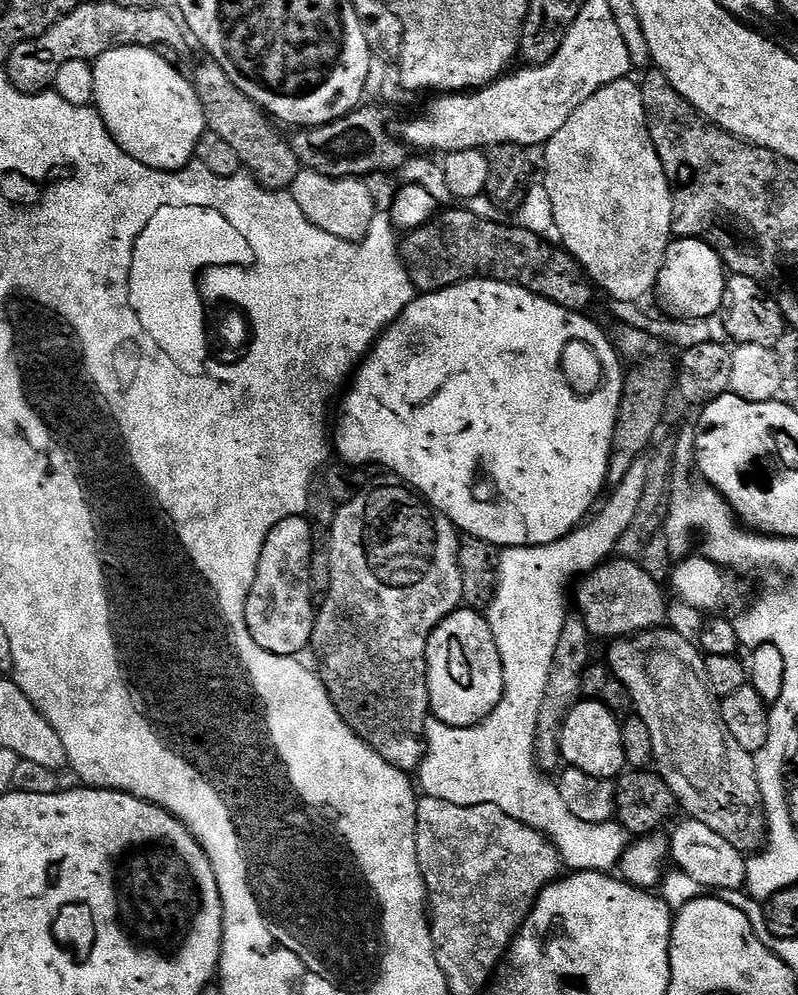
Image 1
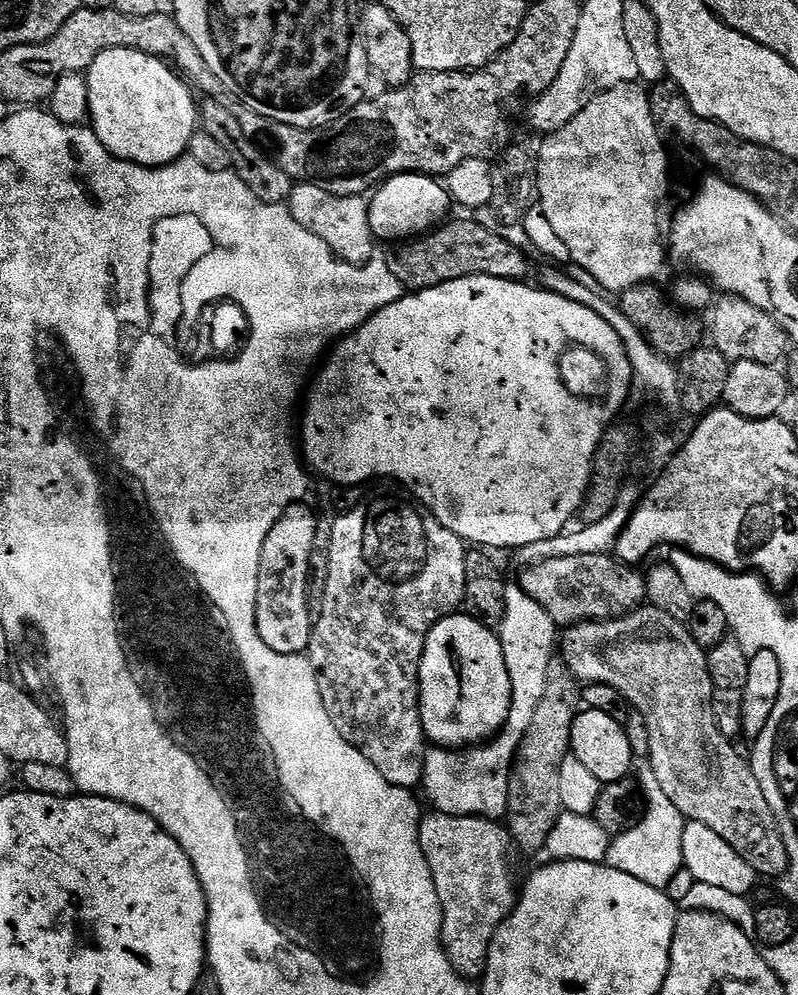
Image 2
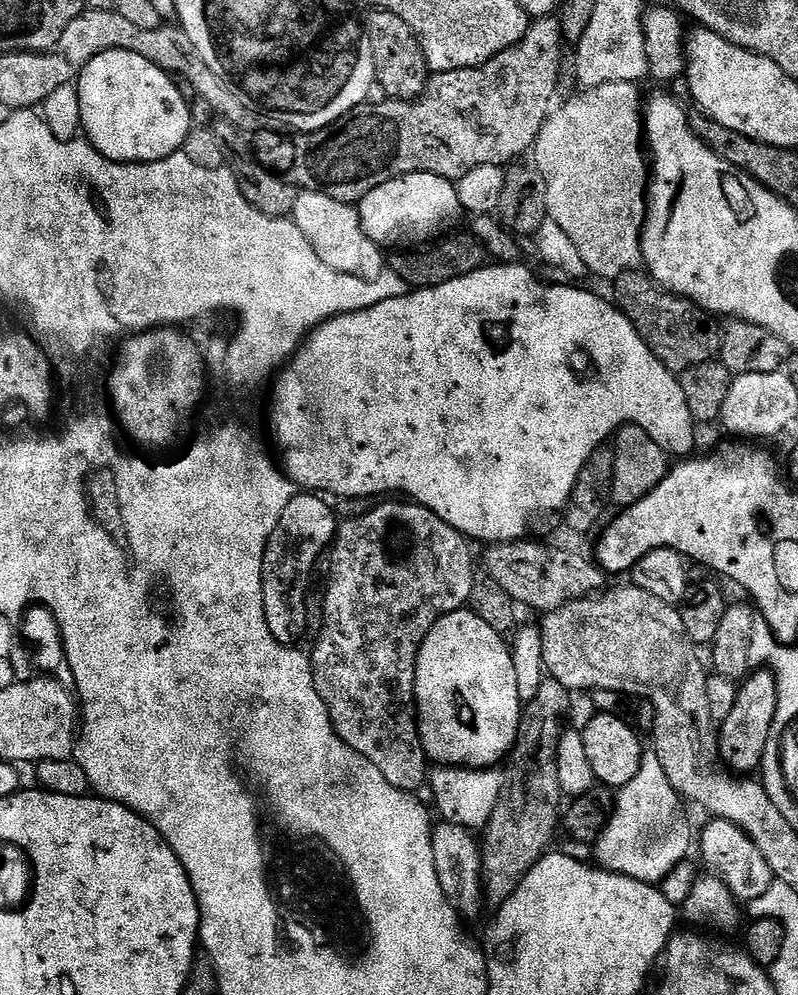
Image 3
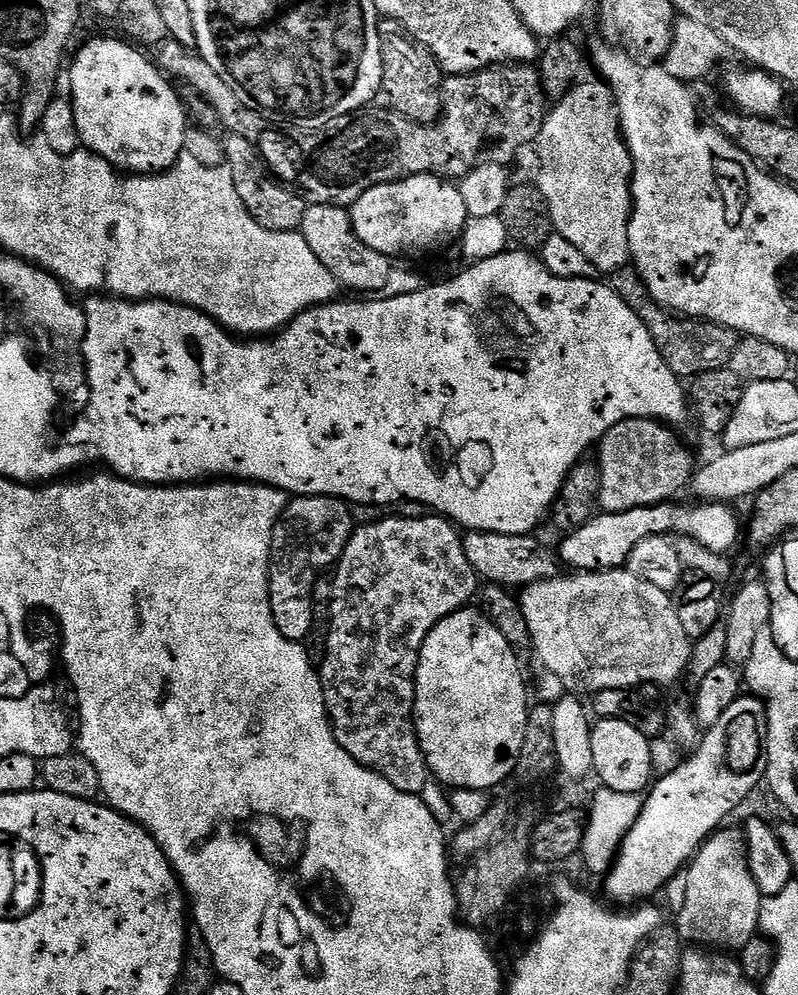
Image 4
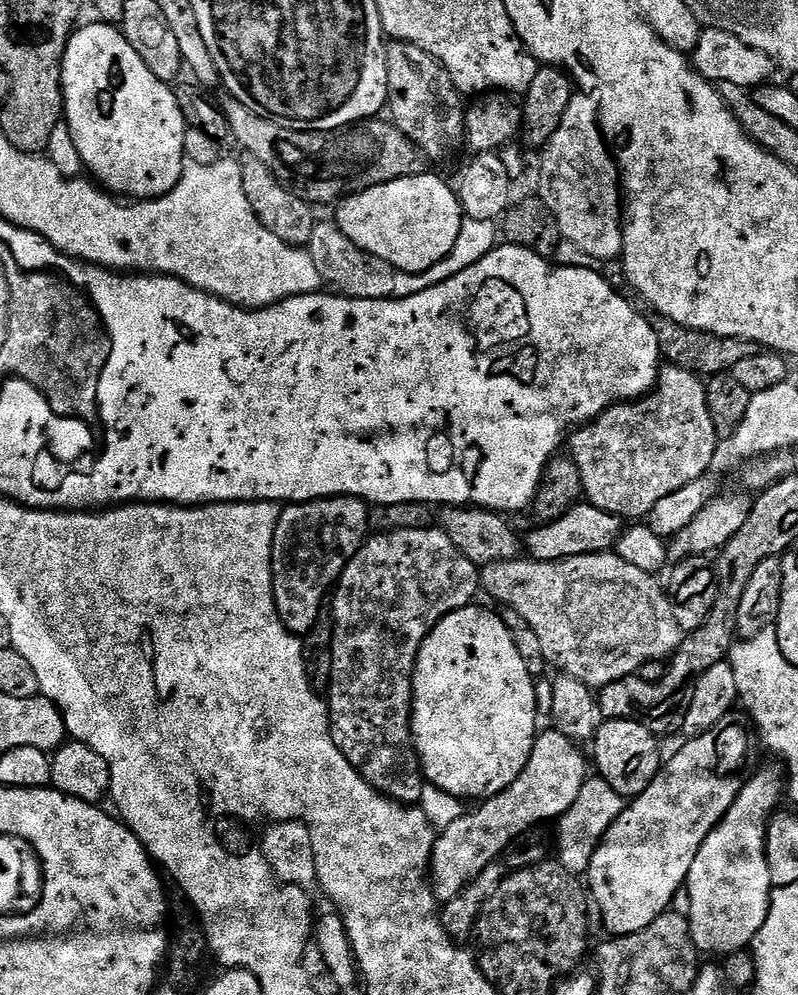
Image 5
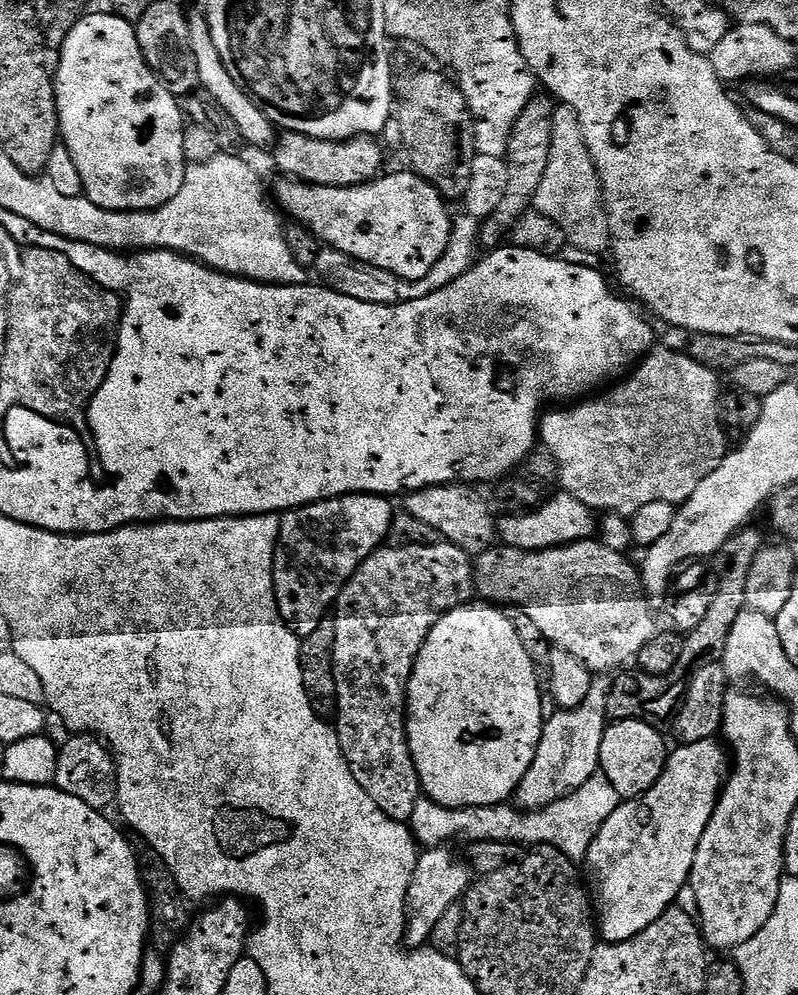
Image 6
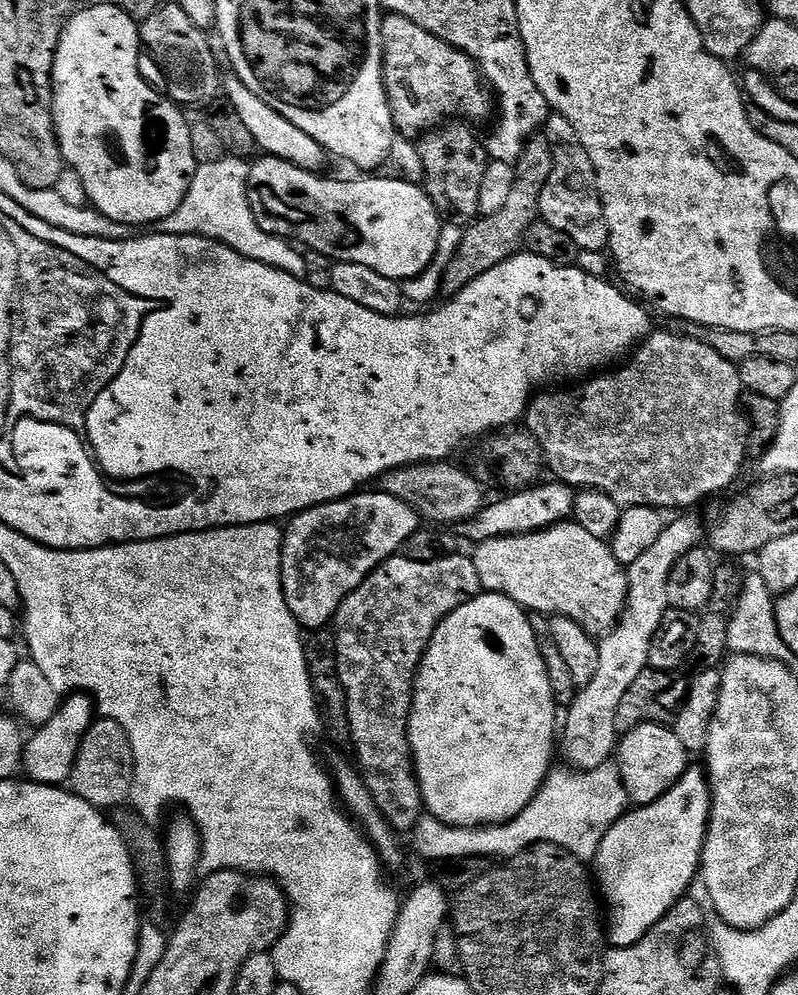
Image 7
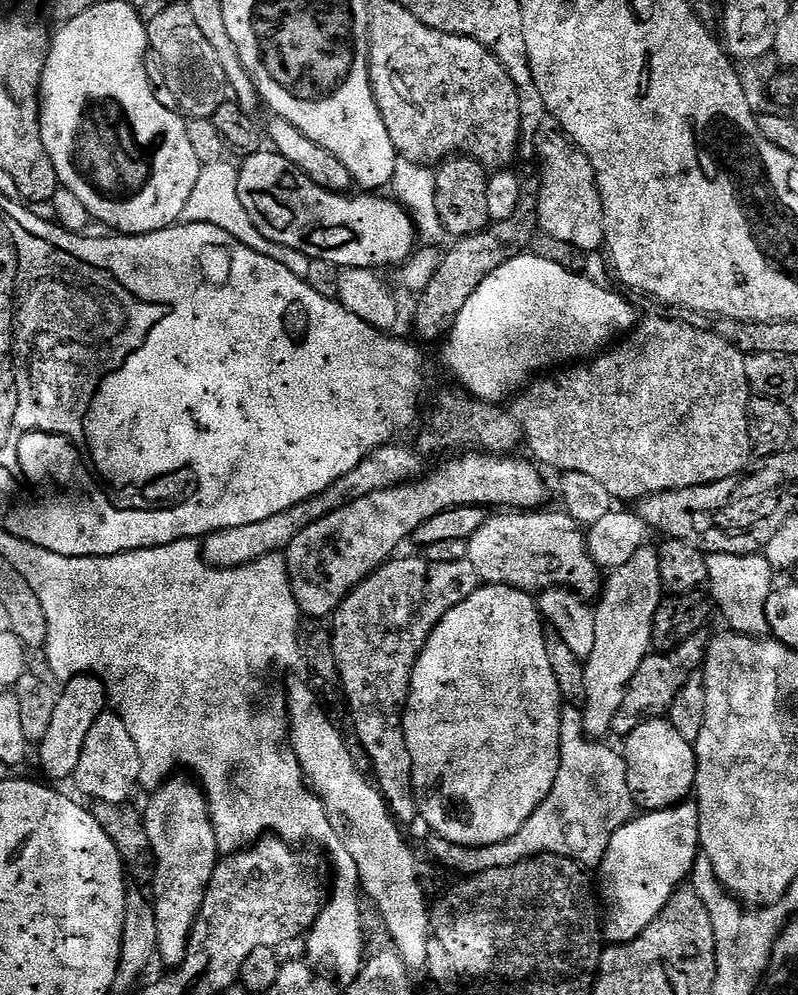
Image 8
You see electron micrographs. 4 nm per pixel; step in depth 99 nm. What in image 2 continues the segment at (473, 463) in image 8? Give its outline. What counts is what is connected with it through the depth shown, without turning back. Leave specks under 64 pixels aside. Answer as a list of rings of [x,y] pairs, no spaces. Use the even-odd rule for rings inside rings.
[[[307,503],[291,504],[274,522],[274,530],[266,534],[266,542],[262,542],[262,558],[258,570],[258,598],[256,599],[256,625],[258,634],[270,650],[278,650],[278,654],[299,656],[307,653],[312,637],[314,612],[308,609],[308,571],[312,568],[312,551],[316,548],[316,531],[320,524],[316,516],[307,508]]]

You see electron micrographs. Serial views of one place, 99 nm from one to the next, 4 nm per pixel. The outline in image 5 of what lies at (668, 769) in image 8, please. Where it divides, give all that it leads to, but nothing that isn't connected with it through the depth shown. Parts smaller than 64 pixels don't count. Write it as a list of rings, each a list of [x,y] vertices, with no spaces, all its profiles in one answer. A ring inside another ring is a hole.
[[[604,720],[597,730],[592,752],[596,755],[594,768],[598,771],[599,779],[606,781],[625,798],[640,796],[650,782],[662,771],[662,756],[660,760],[661,741],[646,726],[633,720]]]

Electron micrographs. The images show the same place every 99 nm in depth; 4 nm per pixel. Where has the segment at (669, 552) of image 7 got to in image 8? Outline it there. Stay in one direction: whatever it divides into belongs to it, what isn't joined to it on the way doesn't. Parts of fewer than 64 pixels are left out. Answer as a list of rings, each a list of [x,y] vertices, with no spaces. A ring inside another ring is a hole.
[[[645,546],[626,562],[626,566],[611,569],[609,578],[599,593],[594,611],[594,650],[584,666],[586,674],[586,702],[584,731],[592,738],[607,737],[612,731],[614,714],[622,706],[622,698],[628,689],[630,678],[650,655],[652,627],[655,611],[662,599],[660,587],[660,553],[655,547]],[[608,584],[608,585],[607,585]],[[604,592],[604,593],[603,593]]]

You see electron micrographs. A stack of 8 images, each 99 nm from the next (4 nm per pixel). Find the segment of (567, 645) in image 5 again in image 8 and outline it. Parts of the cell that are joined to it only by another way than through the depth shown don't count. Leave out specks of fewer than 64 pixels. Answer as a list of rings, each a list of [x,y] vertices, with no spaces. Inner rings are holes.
[[[504,510],[489,515],[467,540],[467,560],[484,584],[505,584],[529,594],[539,594],[546,588],[571,588],[585,597],[595,597],[602,572],[588,553],[585,529],[564,510],[544,511]]]

